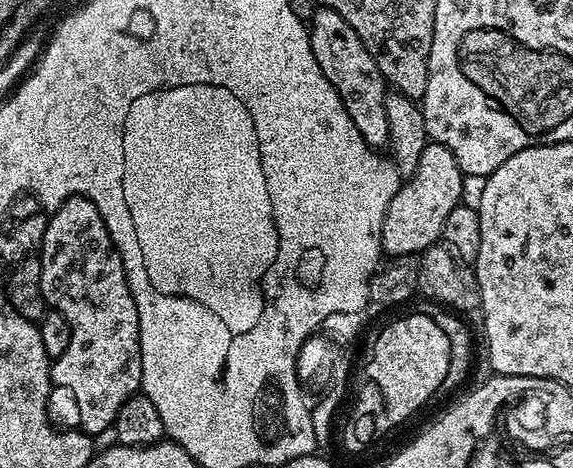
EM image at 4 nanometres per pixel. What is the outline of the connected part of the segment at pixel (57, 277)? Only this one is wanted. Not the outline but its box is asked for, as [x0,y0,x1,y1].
[38,196,143,437]

